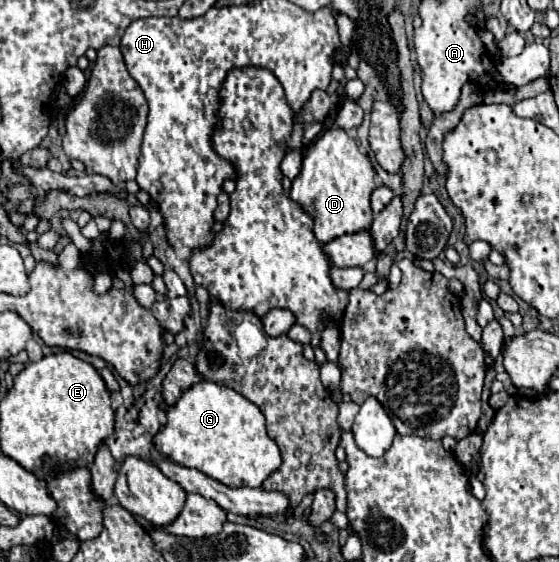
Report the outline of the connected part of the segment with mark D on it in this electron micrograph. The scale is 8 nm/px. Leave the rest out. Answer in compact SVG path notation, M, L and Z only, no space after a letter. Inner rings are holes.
M328 129L306 151L302 171L292 181L290 199L314 219L316 239L328 243L340 235L370 229L370 195L376 189L374 175L376 171L370 159L358 151L356 139L350 139L344 129Z

